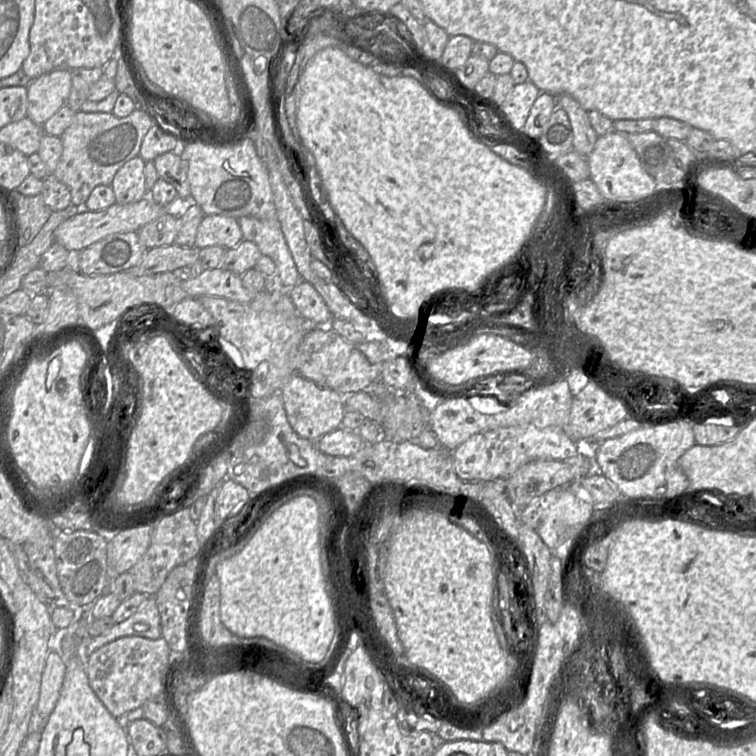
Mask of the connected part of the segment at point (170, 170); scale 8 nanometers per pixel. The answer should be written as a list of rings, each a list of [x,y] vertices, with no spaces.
[[[172,152],[159,155],[154,160],[159,177],[172,184],[183,200],[193,200],[187,177],[188,163]]]

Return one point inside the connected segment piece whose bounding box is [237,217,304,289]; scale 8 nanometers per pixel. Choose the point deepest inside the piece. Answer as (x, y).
(266, 233)

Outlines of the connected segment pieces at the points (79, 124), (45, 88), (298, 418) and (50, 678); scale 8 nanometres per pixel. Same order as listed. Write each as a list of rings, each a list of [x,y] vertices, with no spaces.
[[[135,109],[123,118],[116,117],[113,113],[76,112],[61,136],[63,151],[53,173],[69,188],[72,204],[85,206],[96,186],[111,185],[117,171],[126,162],[139,156],[142,141],[153,125],[153,116],[146,109]]]
[[[55,69],[33,79],[27,86],[27,117],[43,126],[67,104],[71,85],[69,69]]]
[[[293,374],[283,386],[282,394],[288,421],[300,436],[309,440],[318,440],[324,434],[341,426],[346,410],[343,396],[339,392],[321,387],[300,374]]]
[[[50,651],[46,659],[46,664],[42,673],[39,700],[34,709],[34,722],[31,721],[31,730],[40,729],[41,737],[42,737],[42,727],[49,718],[49,716],[51,715],[51,713],[53,712],[56,703],[59,699],[65,673],[66,673],[66,666],[62,658],[57,653]]]

